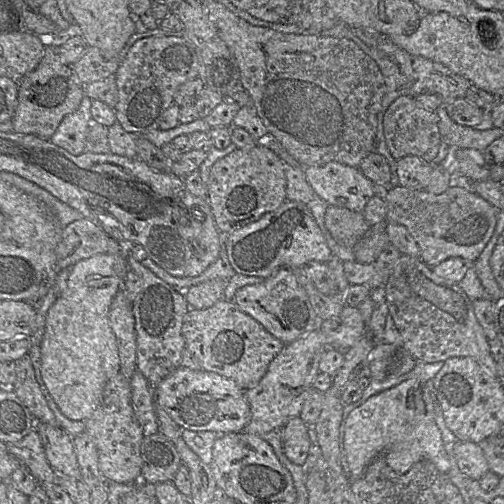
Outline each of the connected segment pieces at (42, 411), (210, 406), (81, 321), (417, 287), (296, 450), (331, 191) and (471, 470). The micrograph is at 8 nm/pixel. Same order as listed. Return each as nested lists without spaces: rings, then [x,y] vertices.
[[[27,353],[16,362],[16,379],[10,388],[28,408],[36,422],[59,426],[42,394]]]
[[[178,367],[156,388],[155,402],[180,427],[217,434],[242,432],[251,418],[245,391],[237,383],[215,372]]]
[[[106,253],[96,254],[92,257],[80,260],[70,267],[71,267],[71,270],[69,272],[66,286],[62,290],[58,298],[55,300],[55,302],[52,304],[52,306],[49,308],[46,315],[45,328],[44,328],[44,333],[43,333],[41,347],[40,347],[41,348],[40,349],[40,358],[41,358],[40,370],[41,370],[41,376],[46,386],[46,389],[52,396],[57,407],[63,413],[63,415],[65,415],[67,418],[71,420],[85,421],[93,414],[93,412],[100,405],[102,400],[103,390],[108,380],[119,372],[119,367],[120,367],[119,354],[118,354],[117,344],[114,341],[114,339],[116,339],[115,335],[109,325],[109,309],[110,309],[110,305],[113,300],[113,297],[115,296],[117,291],[121,288],[121,279],[115,271],[115,258],[111,254],[106,254]]]
[[[402,254],[385,283],[389,315],[403,339],[402,348],[416,360],[426,363],[444,362],[453,357],[471,357],[484,365],[493,376],[497,376],[497,365],[491,353],[488,338],[479,324],[473,301],[456,283],[438,277],[420,258]]]
[[[299,417],[288,420],[281,428],[283,451],[294,464],[303,465],[311,446],[309,426]]]
[[[329,162],[304,170],[308,183],[330,206],[363,213],[369,200],[376,196],[375,183],[365,177],[360,168]]]
[[[457,441],[454,454],[461,472],[471,479],[479,481],[490,471],[480,444],[470,441]]]

